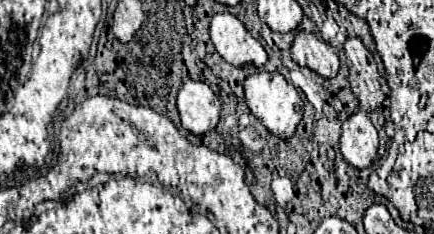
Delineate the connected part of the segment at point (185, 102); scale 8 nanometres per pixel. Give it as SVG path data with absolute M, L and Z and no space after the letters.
M187 81L177 95L177 111L183 129L201 137L217 127L221 103L207 83Z

